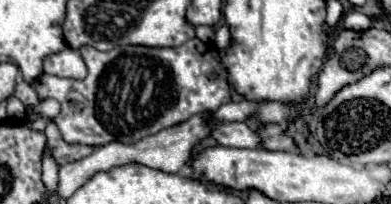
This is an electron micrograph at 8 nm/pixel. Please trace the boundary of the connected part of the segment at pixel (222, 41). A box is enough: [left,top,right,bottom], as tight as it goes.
[215,25,233,49]

